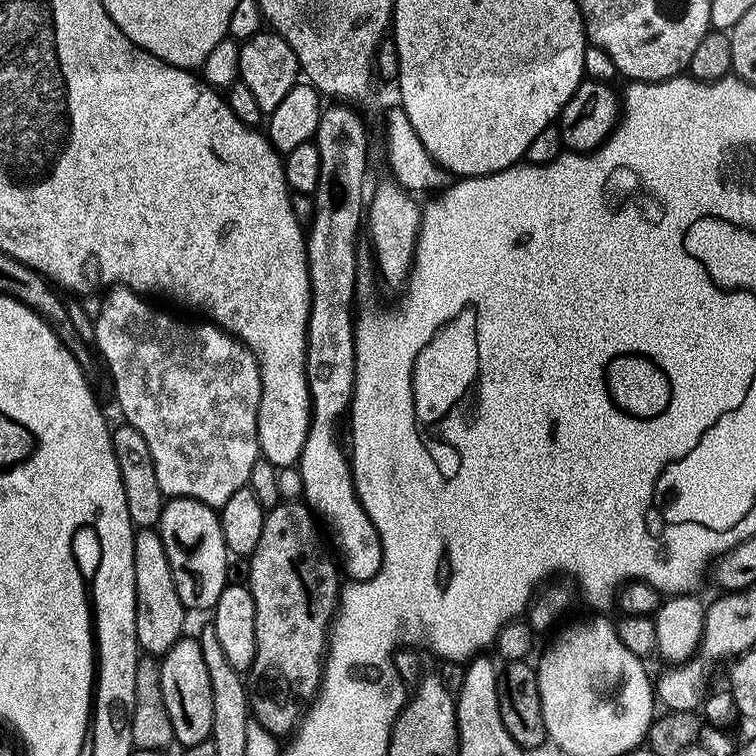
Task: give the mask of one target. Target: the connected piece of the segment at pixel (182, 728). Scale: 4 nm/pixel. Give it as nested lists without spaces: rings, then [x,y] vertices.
[[[179,635],[163,649],[160,665],[162,683],[166,686],[166,698],[170,702],[170,714],[174,717],[177,741],[184,748],[188,748],[206,742],[211,737],[214,730],[214,694],[199,635],[184,635]]]

